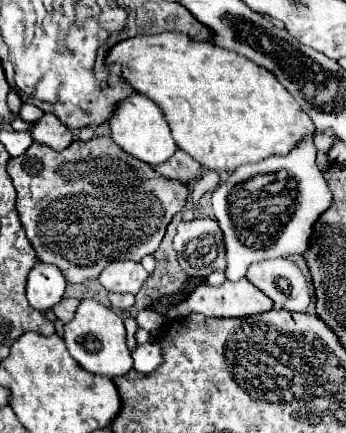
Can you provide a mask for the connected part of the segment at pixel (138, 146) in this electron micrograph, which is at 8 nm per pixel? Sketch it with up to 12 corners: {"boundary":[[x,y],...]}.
{"boundary":[[142,94],[110,116],[114,142],[152,166],[178,150],[164,114]]}

